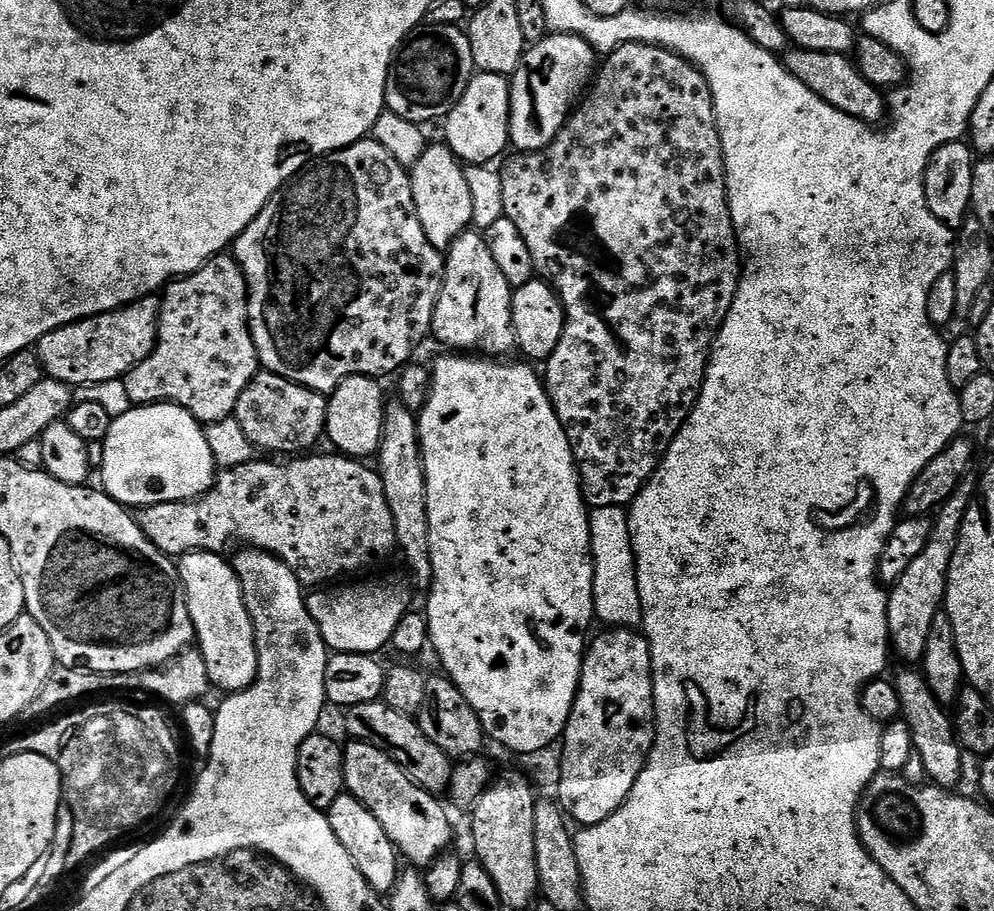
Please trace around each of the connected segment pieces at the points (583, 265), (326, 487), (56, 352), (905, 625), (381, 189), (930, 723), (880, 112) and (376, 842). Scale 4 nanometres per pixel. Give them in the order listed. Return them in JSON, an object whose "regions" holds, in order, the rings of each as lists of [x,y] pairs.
{"regions":[[[[621,44],[613,52],[607,53],[605,60],[608,61],[599,65],[586,95],[579,101],[553,143],[537,152],[520,152],[514,155],[516,157],[513,160],[505,159],[500,172],[504,214],[510,218],[510,222],[514,222],[514,226],[518,226],[518,234],[526,238],[526,246],[530,246],[537,273],[556,289],[557,296],[564,303],[564,333],[554,354],[546,361],[546,368],[552,375],[547,377],[546,387],[572,447],[572,457],[576,459],[582,481],[584,502],[589,509],[602,506],[624,508],[631,505],[647,480],[659,468],[660,459],[666,454],[670,442],[698,402],[716,333],[724,325],[726,314],[734,302],[742,271],[742,253],[728,209],[724,151],[716,125],[712,91],[706,78],[677,52],[653,44]]],[[[304,454],[299,458],[292,458],[289,464],[275,464],[272,458],[253,458],[247,464],[234,464],[227,470],[221,471],[216,477],[216,483],[212,485],[209,492],[202,496],[197,496],[195,500],[179,500],[178,502],[166,502],[165,504],[151,504],[148,508],[139,509],[135,513],[136,521],[140,529],[162,550],[166,555],[179,558],[188,552],[218,552],[223,553],[227,544],[232,544],[237,540],[237,545],[250,548],[261,548],[263,552],[269,552],[276,556],[290,570],[296,572],[301,585],[308,590],[316,590],[321,586],[331,585],[341,578],[348,578],[351,572],[360,572],[363,568],[372,568],[379,560],[387,558],[396,548],[396,535],[394,534],[394,518],[390,514],[390,506],[386,502],[386,490],[382,486],[382,478],[375,467],[367,468],[367,463],[356,458],[349,458],[343,454],[331,454],[332,456],[312,456],[316,454]]],[[[159,295],[143,296],[124,308],[79,320],[46,334],[38,345],[43,375],[69,386],[110,382],[127,376],[129,370],[141,364],[156,348],[160,302]]],[[[966,478],[954,490],[954,494],[935,513],[932,520],[932,533],[926,542],[926,550],[910,562],[906,574],[898,578],[896,584],[891,585],[888,592],[888,634],[890,648],[905,660],[905,665],[916,666],[924,659],[926,638],[930,638],[930,626],[934,618],[944,607],[944,595],[948,585],[948,571],[950,562],[954,558],[954,550],[960,541],[960,527],[968,505],[972,503],[978,484],[975,479]]],[[[365,138],[339,148],[337,152],[317,156],[304,171],[290,177],[269,198],[268,204],[256,215],[254,222],[250,222],[248,229],[236,239],[234,255],[248,283],[248,325],[252,328],[254,346],[260,355],[261,365],[267,371],[293,380],[295,384],[301,384],[315,392],[331,394],[342,381],[351,376],[385,378],[391,372],[392,375],[399,373],[415,357],[412,355],[415,354],[416,347],[424,339],[429,339],[434,310],[444,285],[445,257],[441,249],[430,246],[430,238],[426,238],[426,230],[422,230],[422,222],[418,222],[409,169],[397,162],[375,138]]],[[[904,670],[894,676],[894,683],[900,699],[900,716],[910,726],[914,738],[914,753],[922,758],[922,766],[926,766],[926,777],[935,787],[949,790],[959,789],[960,779],[964,776],[965,753],[956,738],[956,729],[951,715],[946,713],[945,705],[934,698],[930,686],[923,675],[916,670]]],[[[792,46],[783,53],[782,63],[790,75],[798,78],[802,86],[806,86],[806,90],[814,90],[814,94],[818,94],[822,102],[858,118],[864,124],[880,126],[885,123],[885,93],[870,82],[866,82],[866,78],[862,78],[862,74],[856,69],[856,61],[851,55],[822,54],[818,50],[802,50]]],[[[347,794],[334,798],[334,806],[326,810],[326,815],[334,830],[334,838],[338,838],[342,846],[346,846],[346,854],[354,858],[354,866],[358,866],[362,878],[366,878],[374,891],[381,894],[391,893],[396,879],[400,877],[402,860],[386,830],[382,830],[382,822],[378,822],[378,818],[374,818],[374,814],[370,814],[370,810],[366,810],[366,806],[358,802],[358,798]]]]}

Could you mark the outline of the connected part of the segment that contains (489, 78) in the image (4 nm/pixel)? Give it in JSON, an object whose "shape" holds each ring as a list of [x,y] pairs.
{"shape":[[[476,72],[466,86],[466,94],[448,111],[443,121],[443,139],[453,154],[468,166],[488,166],[499,161],[510,148],[511,86],[509,77]]]}

